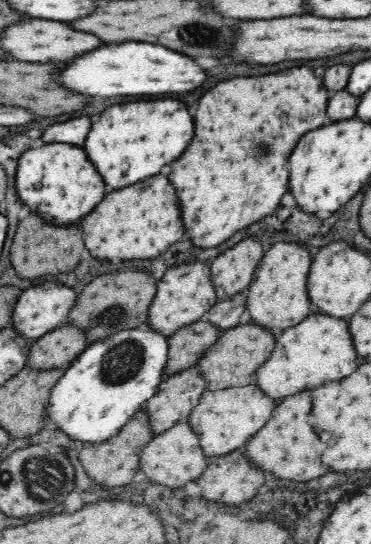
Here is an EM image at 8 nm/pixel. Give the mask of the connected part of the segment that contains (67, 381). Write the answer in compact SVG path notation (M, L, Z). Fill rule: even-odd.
M146 324L134 329L124 329L102 340L97 340L69 365L62 377L54 384L47 407L47 419L56 423L70 439L80 443L98 443L108 440L130 421L134 413L144 409L147 401L156 396L160 382L165 377L168 361L169 337Z

